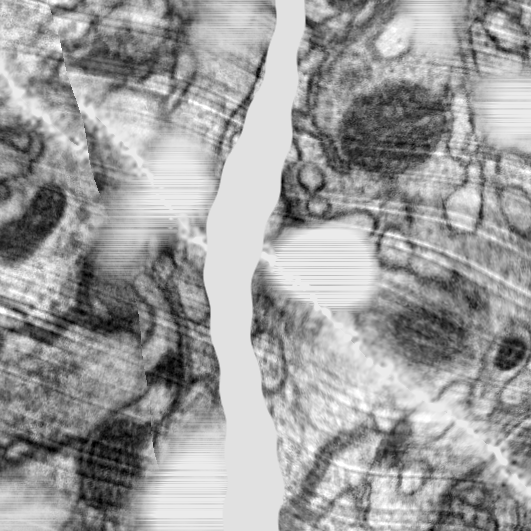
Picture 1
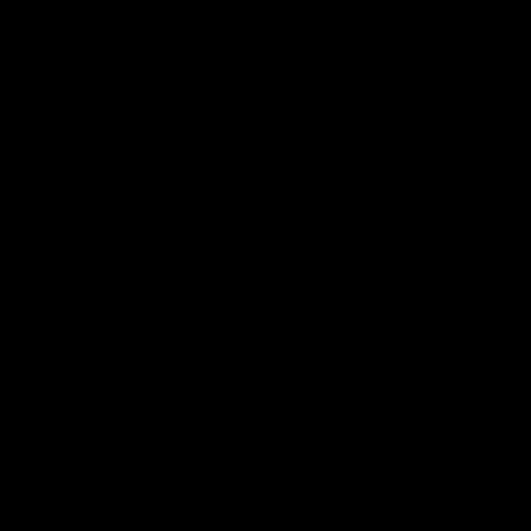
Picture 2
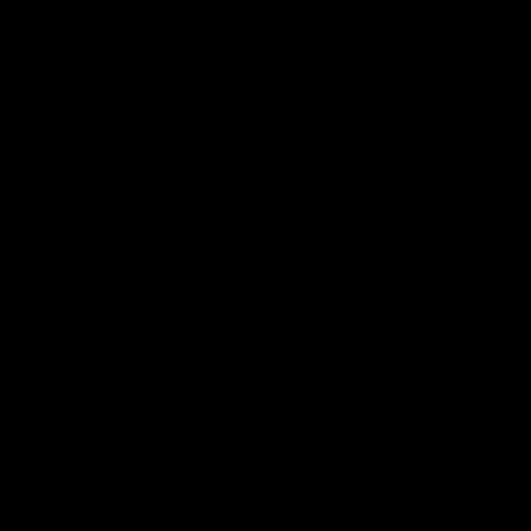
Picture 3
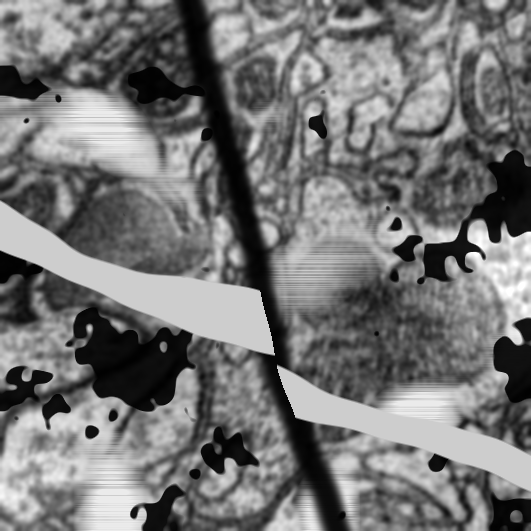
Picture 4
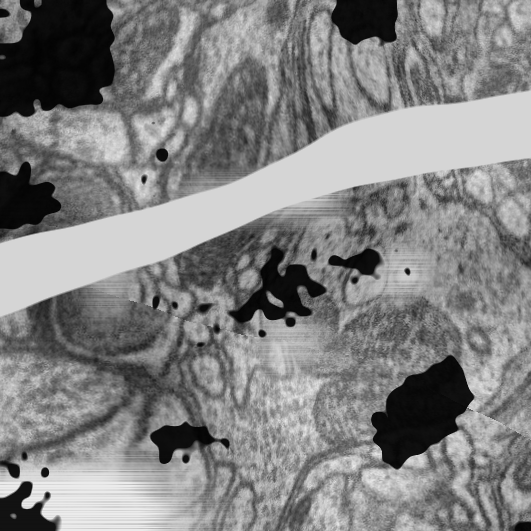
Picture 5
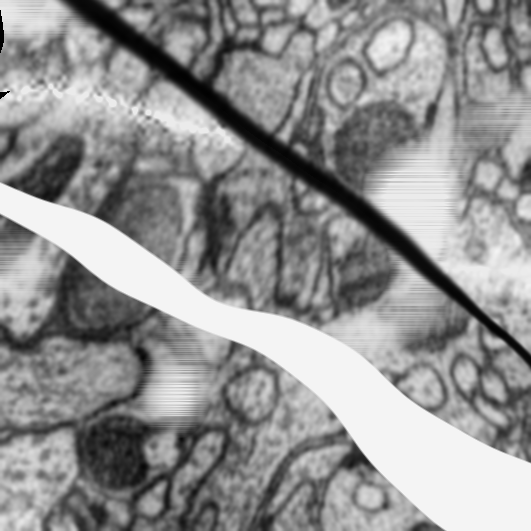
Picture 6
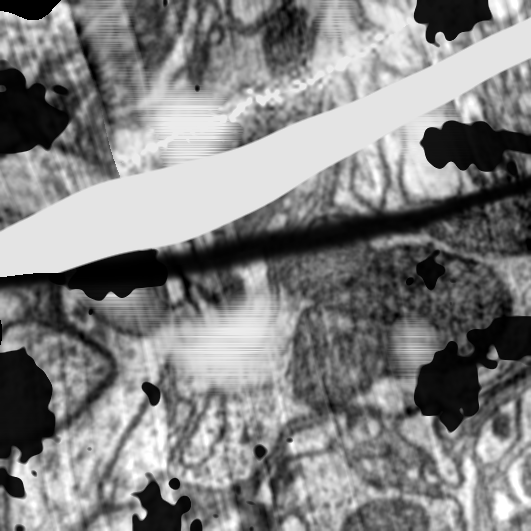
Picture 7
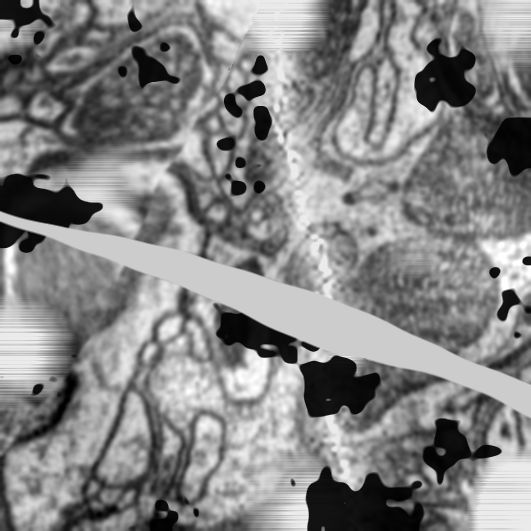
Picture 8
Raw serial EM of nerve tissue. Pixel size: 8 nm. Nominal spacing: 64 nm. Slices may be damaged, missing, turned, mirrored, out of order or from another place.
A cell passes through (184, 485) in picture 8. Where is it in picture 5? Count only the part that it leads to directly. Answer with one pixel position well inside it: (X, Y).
(240, 516)

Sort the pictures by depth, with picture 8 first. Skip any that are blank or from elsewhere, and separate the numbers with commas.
8, 7, 4, 5, 6, 1

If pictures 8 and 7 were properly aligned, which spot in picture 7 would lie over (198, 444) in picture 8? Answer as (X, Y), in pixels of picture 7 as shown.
(204, 409)

